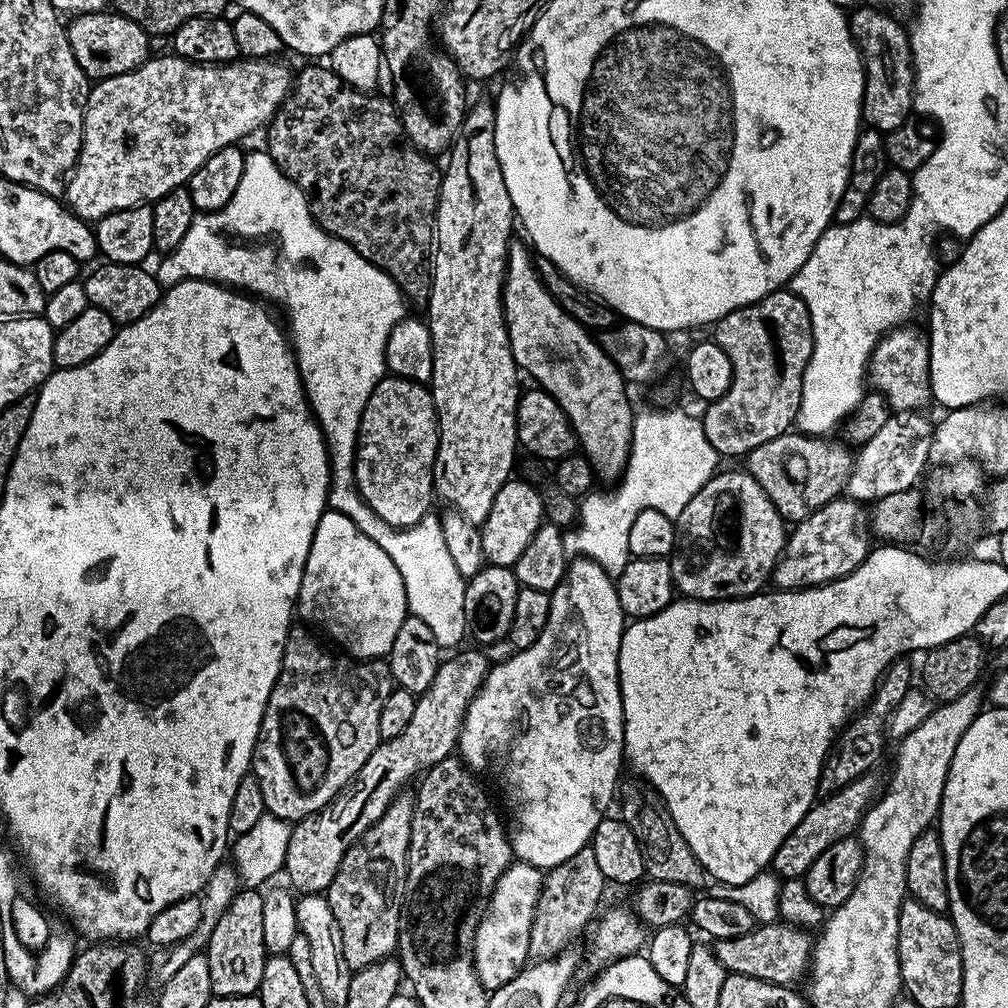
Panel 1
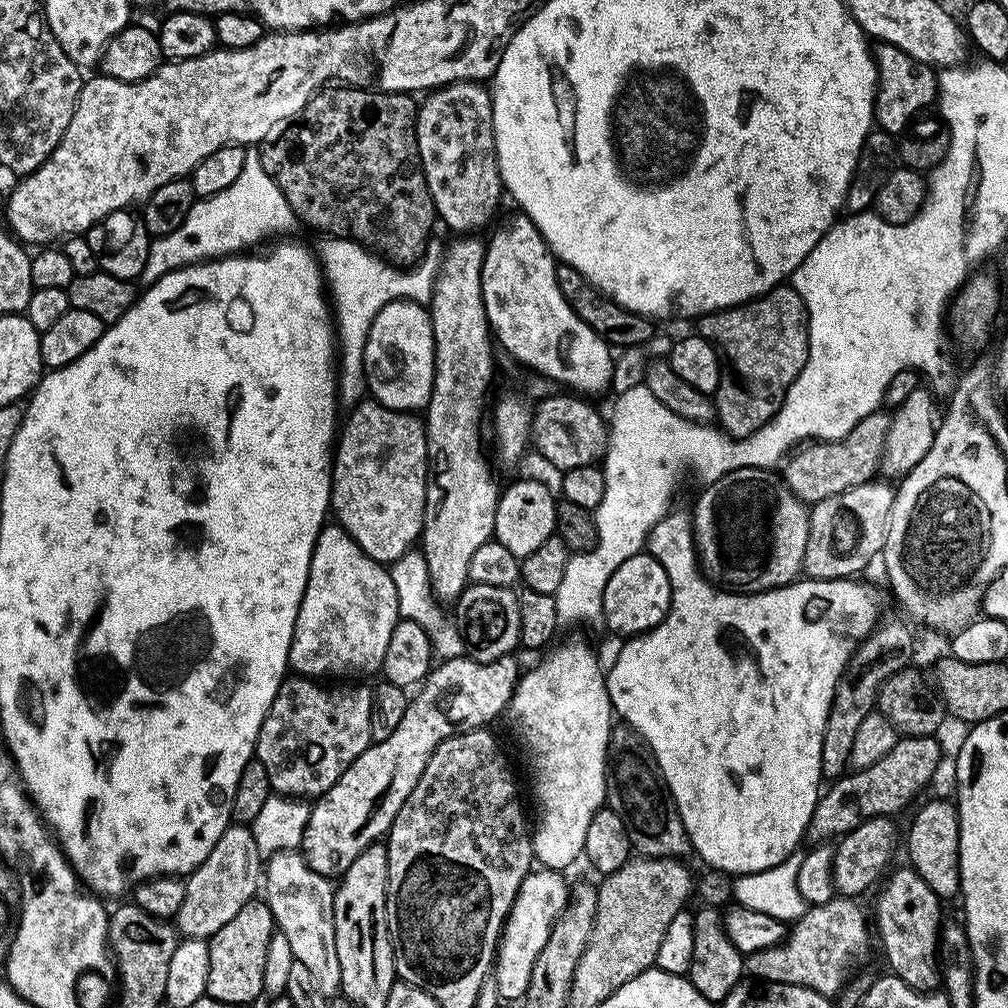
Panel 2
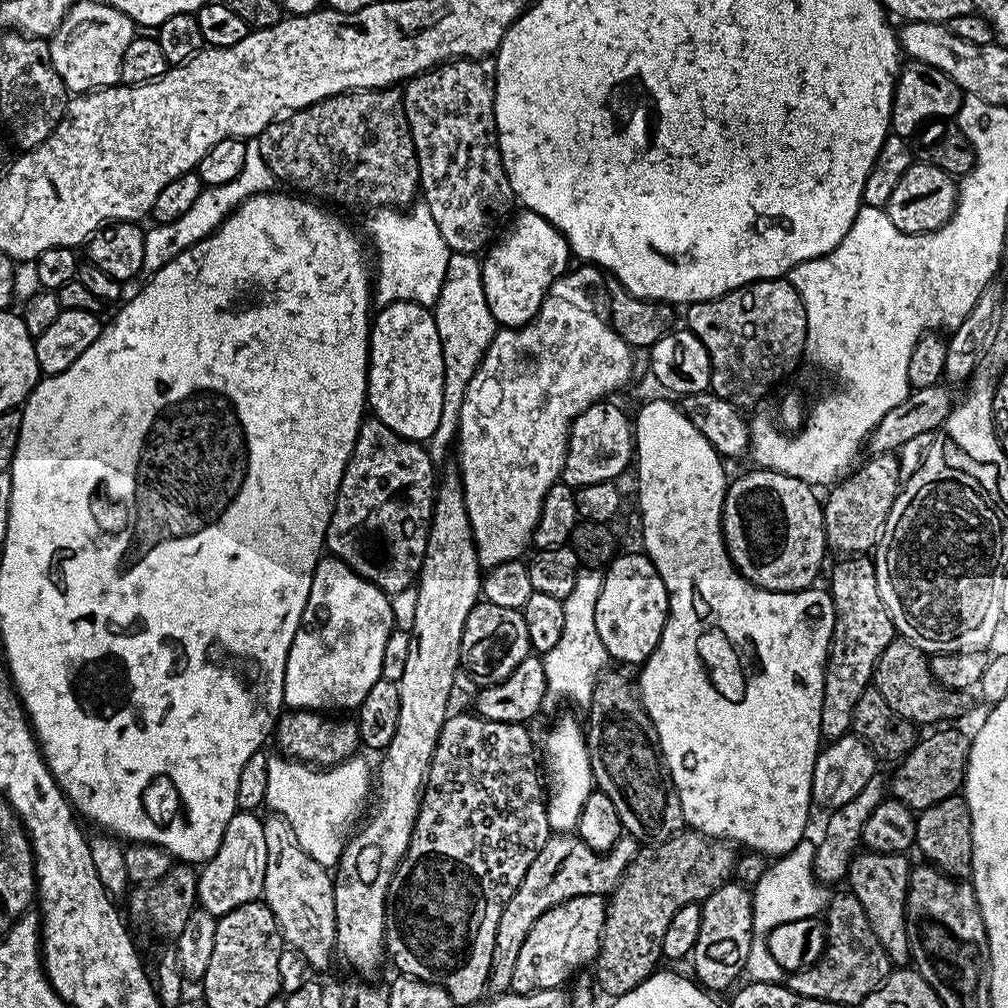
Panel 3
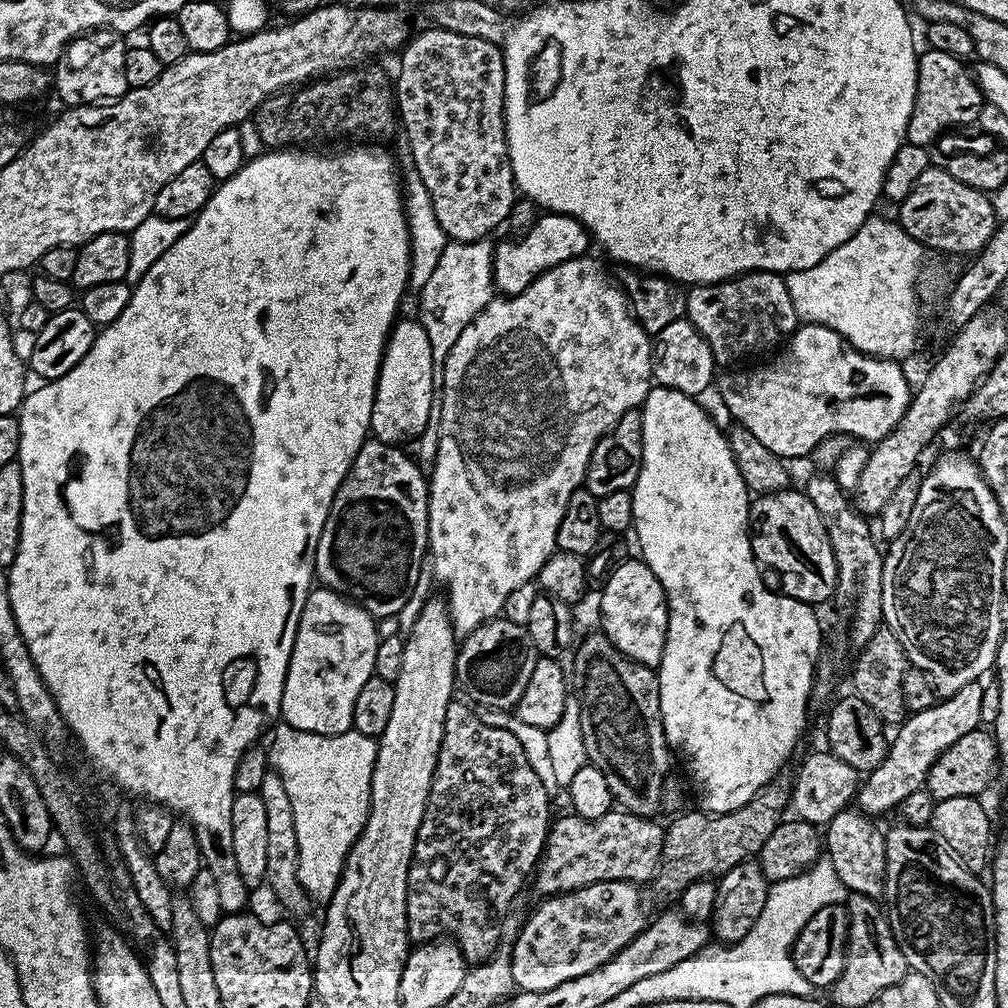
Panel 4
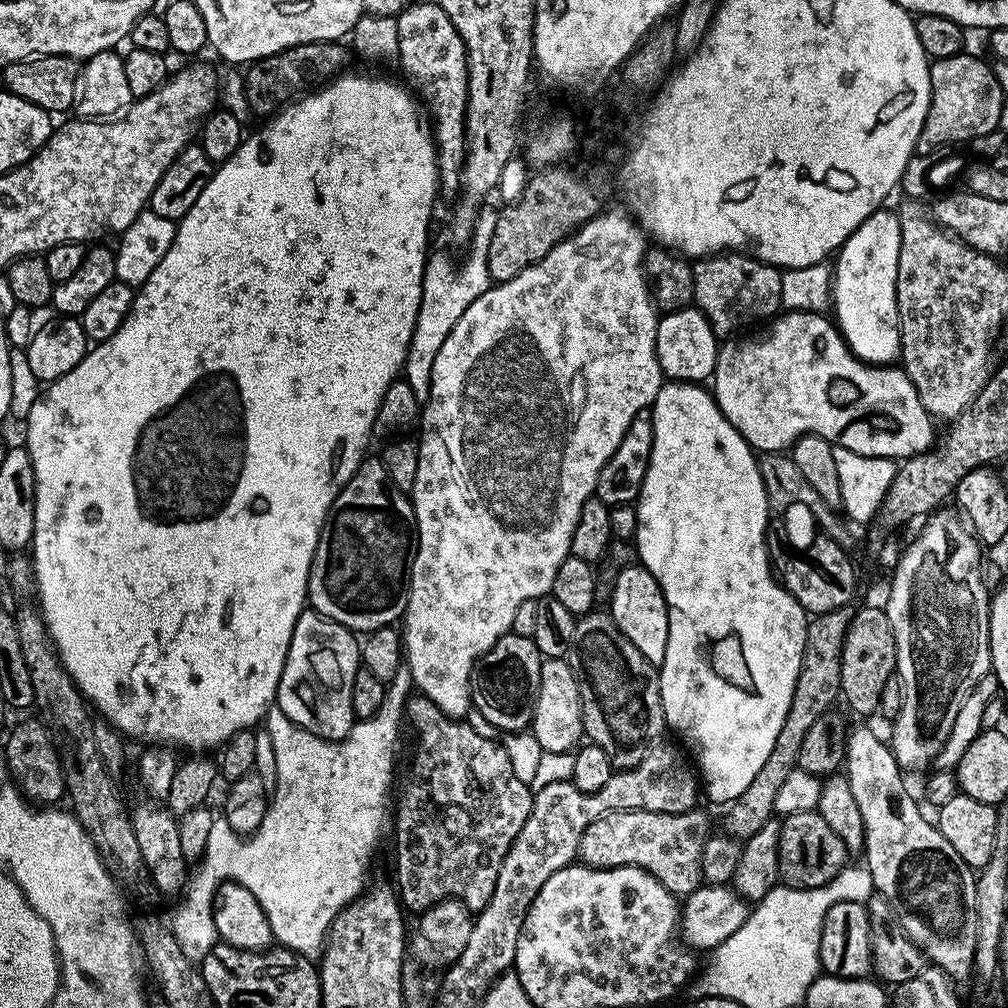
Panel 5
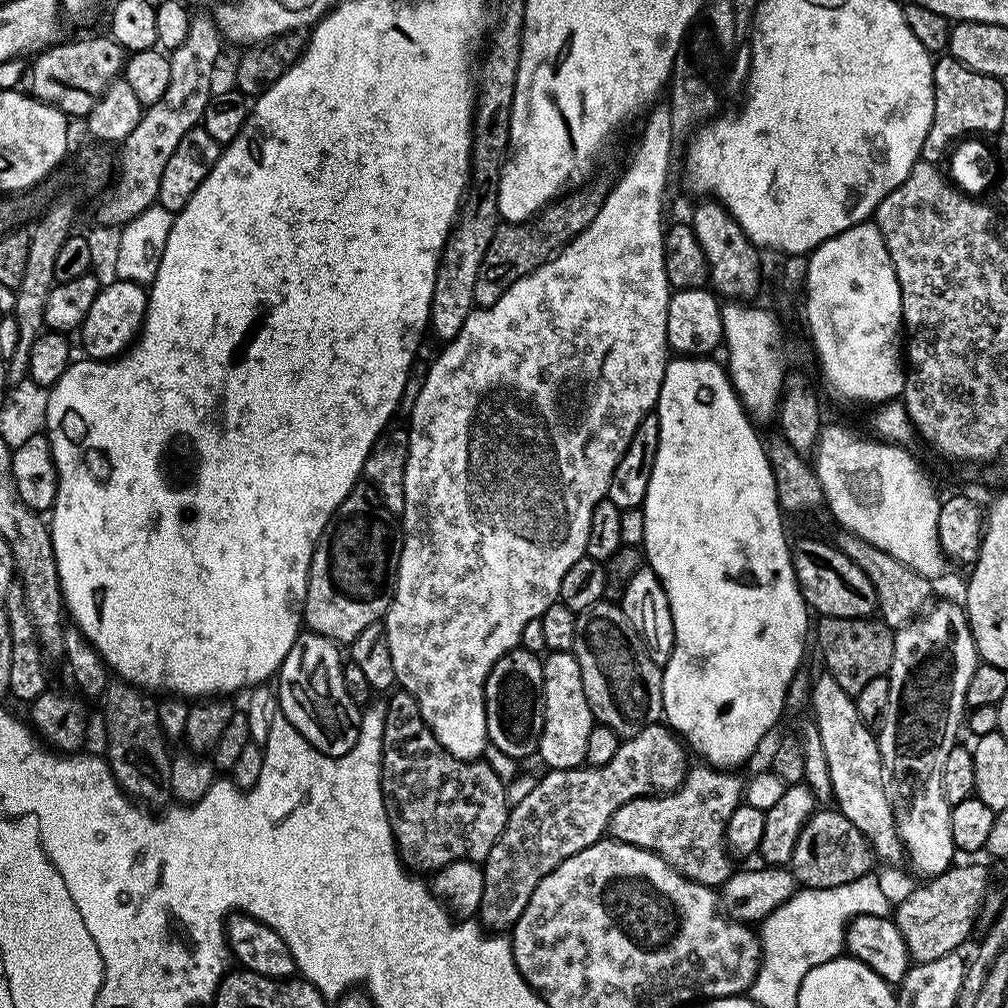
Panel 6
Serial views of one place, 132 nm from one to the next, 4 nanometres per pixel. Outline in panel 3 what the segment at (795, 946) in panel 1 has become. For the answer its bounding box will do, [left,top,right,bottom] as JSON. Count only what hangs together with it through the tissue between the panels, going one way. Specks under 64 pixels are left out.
[786,890,890,1006]

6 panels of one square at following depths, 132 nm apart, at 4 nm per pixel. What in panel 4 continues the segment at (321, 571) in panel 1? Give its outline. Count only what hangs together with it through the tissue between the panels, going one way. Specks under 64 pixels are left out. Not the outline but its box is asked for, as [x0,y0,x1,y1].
[280,587,380,736]

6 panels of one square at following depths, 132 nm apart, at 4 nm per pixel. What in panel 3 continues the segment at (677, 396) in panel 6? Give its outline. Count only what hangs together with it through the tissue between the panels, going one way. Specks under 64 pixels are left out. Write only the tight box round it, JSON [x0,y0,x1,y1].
[634,400,836,858]

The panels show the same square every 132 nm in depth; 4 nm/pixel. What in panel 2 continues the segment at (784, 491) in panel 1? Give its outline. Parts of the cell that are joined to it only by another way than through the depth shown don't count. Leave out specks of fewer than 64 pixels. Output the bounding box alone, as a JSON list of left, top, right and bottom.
[782,410,892,506]

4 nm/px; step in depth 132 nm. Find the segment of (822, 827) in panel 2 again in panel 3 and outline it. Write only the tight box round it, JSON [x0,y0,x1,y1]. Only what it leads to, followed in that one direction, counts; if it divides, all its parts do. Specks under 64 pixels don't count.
[890,726,969,814]

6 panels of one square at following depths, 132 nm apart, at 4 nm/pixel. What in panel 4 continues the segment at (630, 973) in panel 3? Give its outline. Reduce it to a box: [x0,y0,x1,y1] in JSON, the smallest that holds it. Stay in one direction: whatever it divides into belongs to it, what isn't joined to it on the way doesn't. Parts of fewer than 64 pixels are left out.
[654,776,793,898]

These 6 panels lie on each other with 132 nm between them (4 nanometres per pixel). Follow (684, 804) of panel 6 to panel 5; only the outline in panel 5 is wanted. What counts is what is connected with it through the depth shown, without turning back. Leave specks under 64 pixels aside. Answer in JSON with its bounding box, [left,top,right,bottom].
[579,810,710,898]

